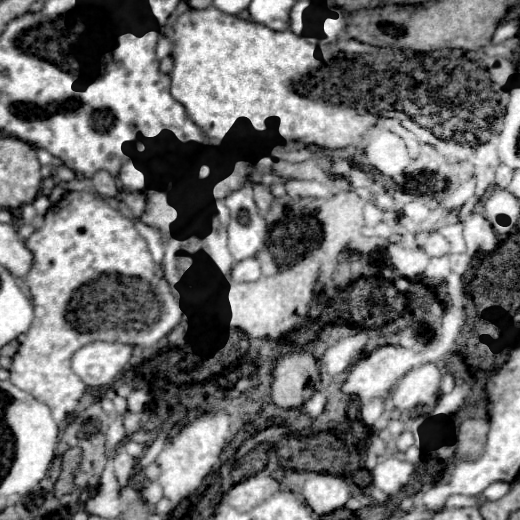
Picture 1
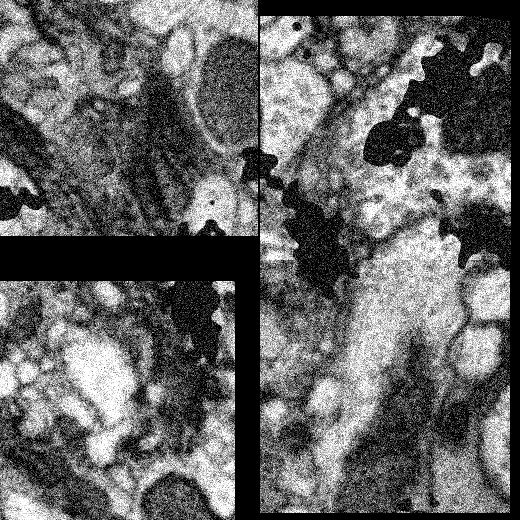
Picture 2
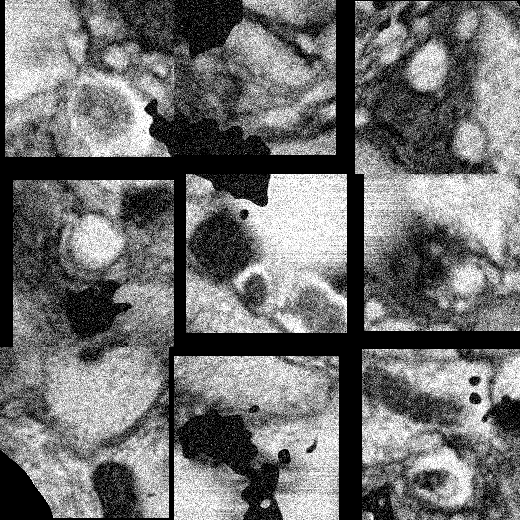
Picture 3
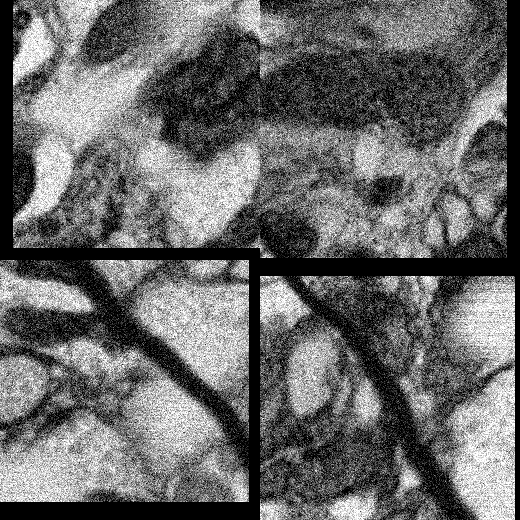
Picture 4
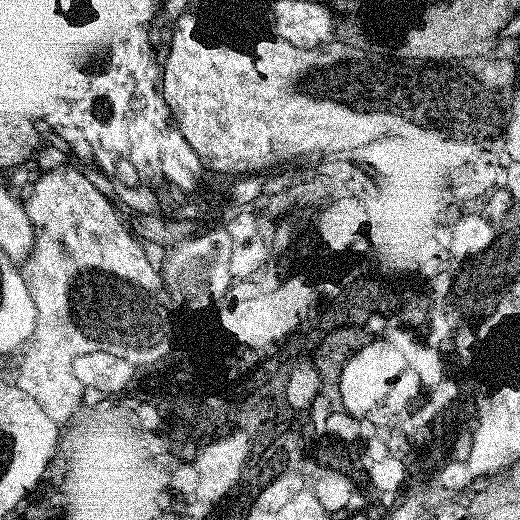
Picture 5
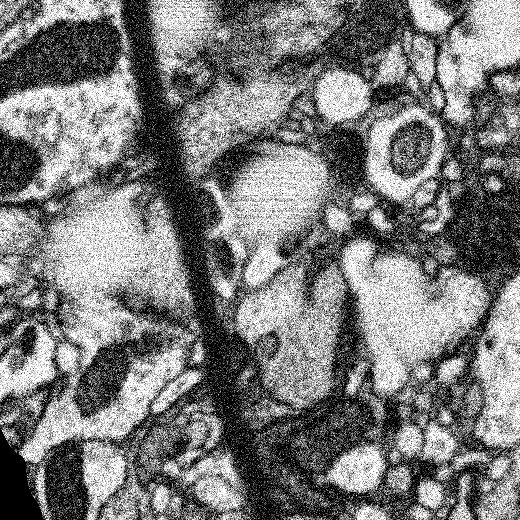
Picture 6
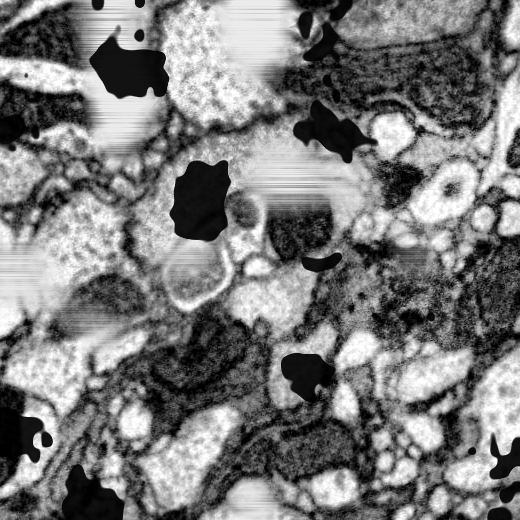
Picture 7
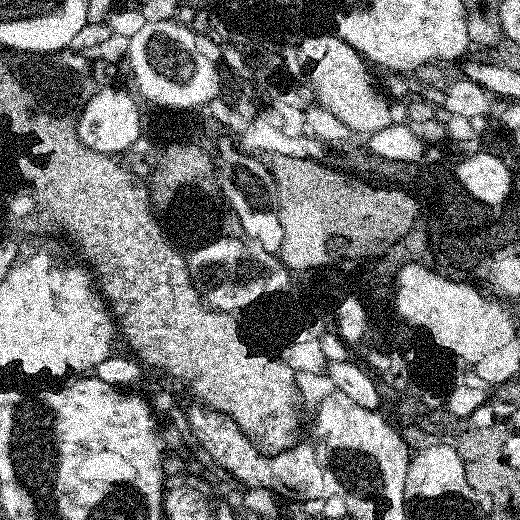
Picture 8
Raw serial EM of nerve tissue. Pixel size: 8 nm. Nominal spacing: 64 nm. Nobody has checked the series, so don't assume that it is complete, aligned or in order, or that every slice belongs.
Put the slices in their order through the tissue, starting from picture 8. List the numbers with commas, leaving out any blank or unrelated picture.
8, 6, 3, 7, 4, 1, 5, 2

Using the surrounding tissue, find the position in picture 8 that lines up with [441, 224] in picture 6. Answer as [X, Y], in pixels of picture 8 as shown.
[244, 51]

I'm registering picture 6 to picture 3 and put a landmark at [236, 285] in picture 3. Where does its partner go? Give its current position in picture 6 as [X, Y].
[209, 187]

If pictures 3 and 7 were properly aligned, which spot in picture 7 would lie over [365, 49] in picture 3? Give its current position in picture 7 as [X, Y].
[417, 445]

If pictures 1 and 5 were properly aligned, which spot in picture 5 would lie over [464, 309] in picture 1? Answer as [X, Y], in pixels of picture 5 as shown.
[448, 306]

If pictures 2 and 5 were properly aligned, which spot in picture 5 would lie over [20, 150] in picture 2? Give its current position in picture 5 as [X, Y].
[237, 513]

